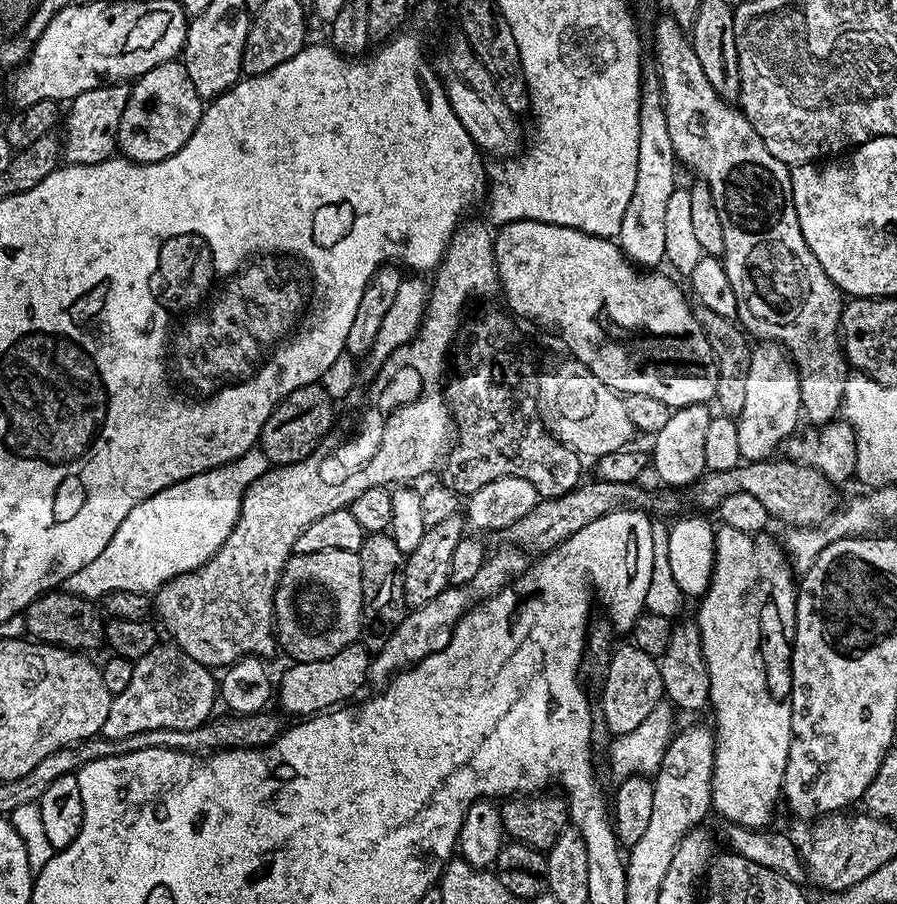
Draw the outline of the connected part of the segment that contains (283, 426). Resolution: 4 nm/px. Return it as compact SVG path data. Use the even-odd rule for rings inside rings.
M320 382L307 384L283 397L260 431L258 447L266 454L269 465L293 464L308 457L316 445L333 431L332 406L334 400Z

